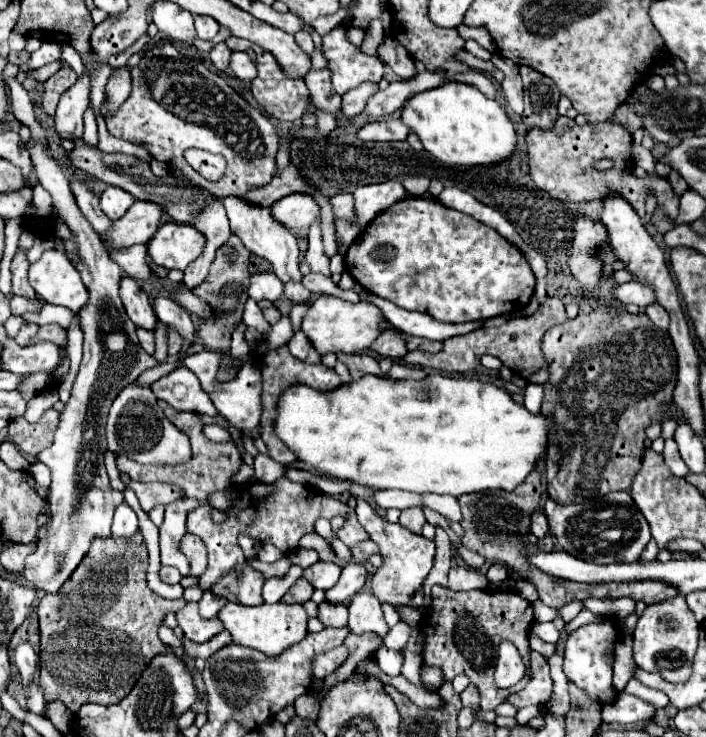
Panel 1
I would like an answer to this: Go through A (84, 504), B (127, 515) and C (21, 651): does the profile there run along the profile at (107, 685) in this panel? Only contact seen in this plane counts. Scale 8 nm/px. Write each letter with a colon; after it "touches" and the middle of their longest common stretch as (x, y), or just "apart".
A: touches (77, 566)
B: touches (123, 536)
C: touches (37, 667)

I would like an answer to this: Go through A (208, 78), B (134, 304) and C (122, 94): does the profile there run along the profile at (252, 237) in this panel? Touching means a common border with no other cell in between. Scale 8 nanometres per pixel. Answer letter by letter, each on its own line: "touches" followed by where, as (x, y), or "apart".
A: touches (232, 195)
B: apart
C: apart

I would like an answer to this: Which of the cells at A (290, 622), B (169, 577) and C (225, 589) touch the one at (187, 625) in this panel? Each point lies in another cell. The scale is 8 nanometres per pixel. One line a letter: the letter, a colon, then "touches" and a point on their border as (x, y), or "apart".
A: touches (221, 622)
B: apart
C: apart

